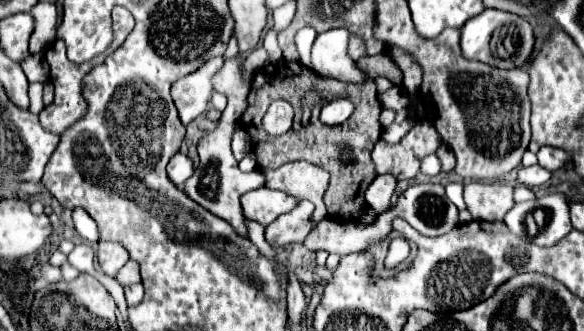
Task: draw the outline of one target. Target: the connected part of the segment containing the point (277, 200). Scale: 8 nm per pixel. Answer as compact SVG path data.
M267 186L255 188L251 192L247 192L245 196L241 196L241 206L243 206L243 216L247 220L259 222L261 226L271 224L279 214L289 212L291 208L295 208L299 202L291 196L287 196L285 192L279 190L271 190Z

